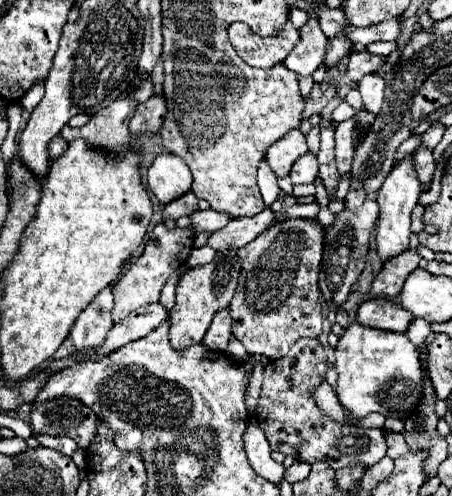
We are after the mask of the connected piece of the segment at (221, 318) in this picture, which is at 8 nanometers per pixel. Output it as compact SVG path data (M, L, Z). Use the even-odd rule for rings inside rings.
M228 308L222 310L210 324L210 330L206 332L204 336L204 344L212 350L218 350L218 352L224 352L226 346L228 346L228 340L232 338L232 328L230 328L230 312Z

